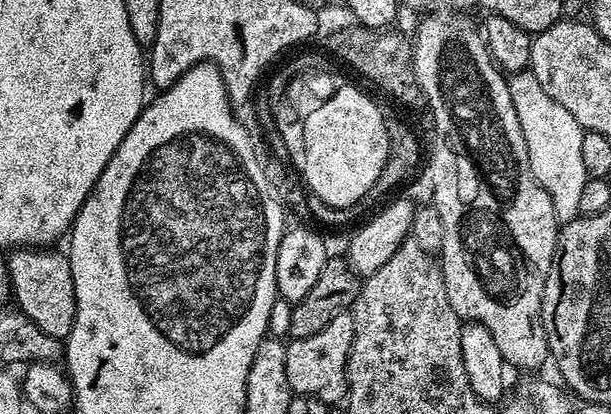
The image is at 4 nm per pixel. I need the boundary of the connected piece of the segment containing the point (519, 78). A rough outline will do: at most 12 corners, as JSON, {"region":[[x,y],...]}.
{"region":[[530,70],[509,76],[530,172],[559,224],[587,181],[583,128]]}

